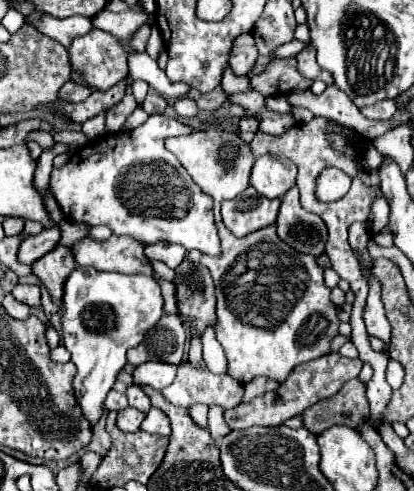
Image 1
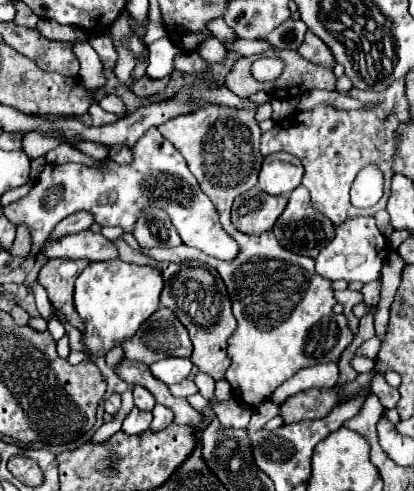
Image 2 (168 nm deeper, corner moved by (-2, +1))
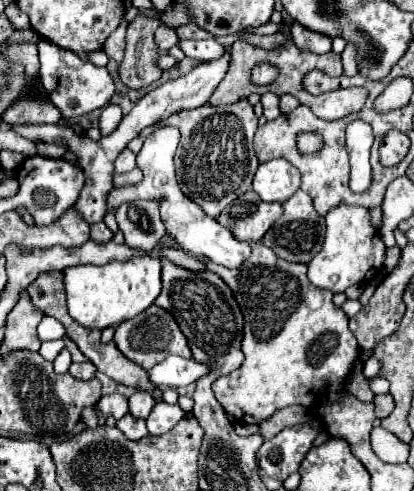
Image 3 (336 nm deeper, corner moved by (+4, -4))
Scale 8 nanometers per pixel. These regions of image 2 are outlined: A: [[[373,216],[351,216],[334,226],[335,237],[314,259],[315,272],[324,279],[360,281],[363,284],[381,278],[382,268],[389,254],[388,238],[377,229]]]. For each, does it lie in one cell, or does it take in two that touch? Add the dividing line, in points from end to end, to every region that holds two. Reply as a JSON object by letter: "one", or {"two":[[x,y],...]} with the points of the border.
{"A":"one"}

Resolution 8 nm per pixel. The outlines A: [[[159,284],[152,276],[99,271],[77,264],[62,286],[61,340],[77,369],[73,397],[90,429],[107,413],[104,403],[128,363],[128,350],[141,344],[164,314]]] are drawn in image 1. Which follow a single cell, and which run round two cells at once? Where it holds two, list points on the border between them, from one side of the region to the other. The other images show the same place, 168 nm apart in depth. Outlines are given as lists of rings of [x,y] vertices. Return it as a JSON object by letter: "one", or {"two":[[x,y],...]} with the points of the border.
{"A":"one"}

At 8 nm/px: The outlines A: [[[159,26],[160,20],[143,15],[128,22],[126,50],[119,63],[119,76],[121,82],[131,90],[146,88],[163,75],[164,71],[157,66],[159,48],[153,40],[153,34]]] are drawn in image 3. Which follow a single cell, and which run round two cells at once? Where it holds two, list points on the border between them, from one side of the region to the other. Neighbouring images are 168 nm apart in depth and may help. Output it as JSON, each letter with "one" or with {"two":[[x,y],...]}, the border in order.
{"A":"one"}

